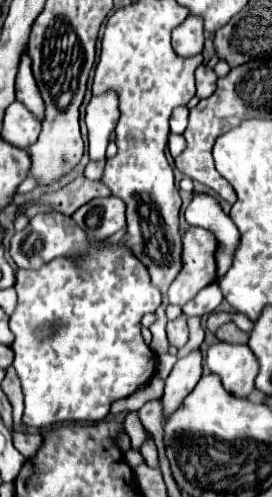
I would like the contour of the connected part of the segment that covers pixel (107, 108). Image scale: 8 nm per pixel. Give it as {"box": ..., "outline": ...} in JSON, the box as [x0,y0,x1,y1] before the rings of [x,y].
{"box":[87,90,119,160],"outline":[[[107,90],[99,96],[93,96],[87,104],[87,128],[89,128],[89,158],[103,160],[107,142],[119,120],[119,96],[115,90]]]}

